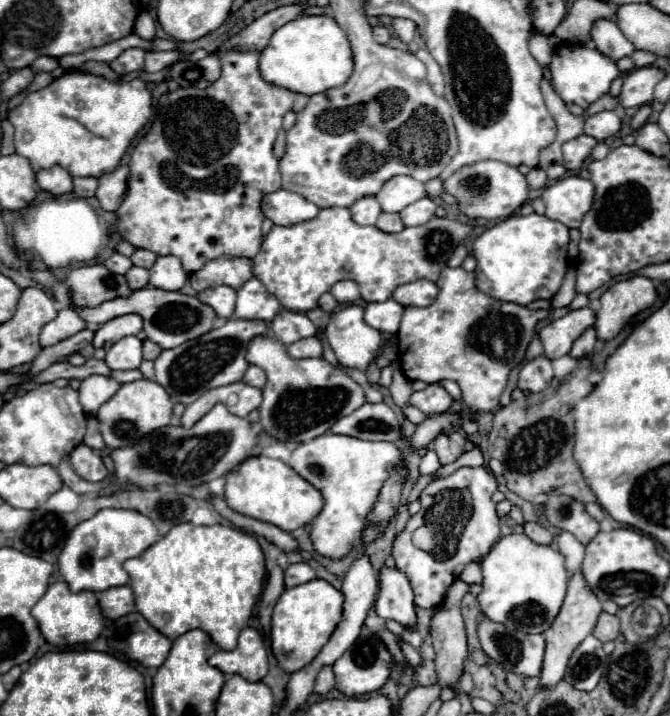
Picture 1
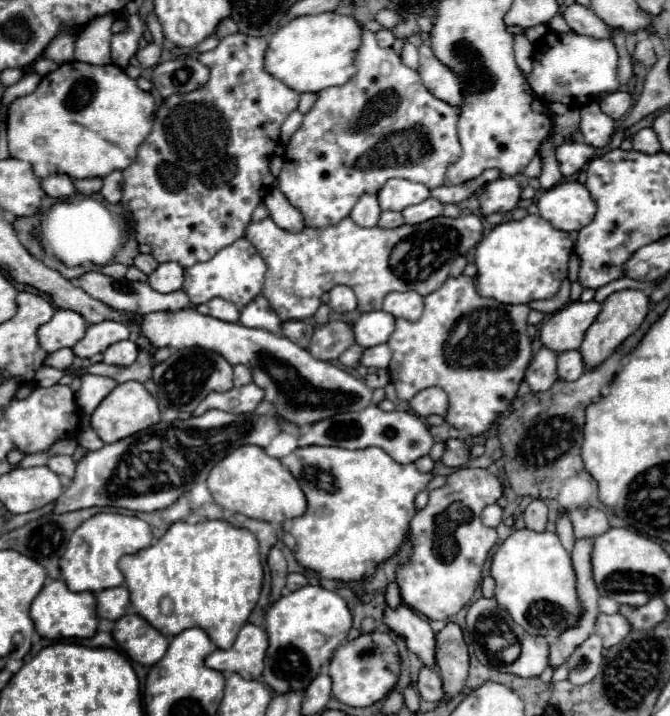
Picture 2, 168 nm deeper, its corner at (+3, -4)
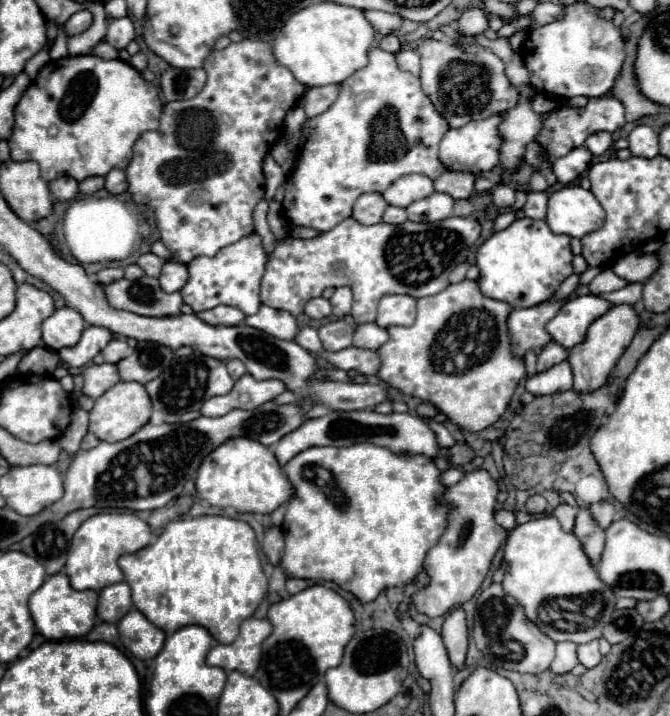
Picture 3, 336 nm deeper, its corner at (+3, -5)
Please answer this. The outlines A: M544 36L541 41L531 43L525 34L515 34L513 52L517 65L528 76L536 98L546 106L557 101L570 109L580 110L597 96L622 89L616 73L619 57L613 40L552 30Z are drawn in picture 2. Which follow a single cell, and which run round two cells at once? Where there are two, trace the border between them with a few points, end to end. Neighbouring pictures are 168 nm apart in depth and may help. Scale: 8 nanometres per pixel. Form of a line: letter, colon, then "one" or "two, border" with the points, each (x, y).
A: two, border (534, 43), (532, 68), (529, 71), (529, 75)

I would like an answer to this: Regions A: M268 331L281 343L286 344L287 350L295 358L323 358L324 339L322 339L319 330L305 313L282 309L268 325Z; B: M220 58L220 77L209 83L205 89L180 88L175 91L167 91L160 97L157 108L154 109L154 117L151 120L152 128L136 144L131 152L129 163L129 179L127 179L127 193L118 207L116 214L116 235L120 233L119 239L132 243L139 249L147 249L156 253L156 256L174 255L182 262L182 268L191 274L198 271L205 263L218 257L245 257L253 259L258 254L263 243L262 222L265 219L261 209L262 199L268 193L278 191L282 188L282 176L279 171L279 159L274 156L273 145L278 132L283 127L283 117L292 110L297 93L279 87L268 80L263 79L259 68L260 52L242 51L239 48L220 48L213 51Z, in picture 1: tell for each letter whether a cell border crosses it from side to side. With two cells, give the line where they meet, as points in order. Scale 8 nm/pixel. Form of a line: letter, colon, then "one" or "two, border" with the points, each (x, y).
A: two, border (319, 335), (300, 338), (286, 345)
B: one

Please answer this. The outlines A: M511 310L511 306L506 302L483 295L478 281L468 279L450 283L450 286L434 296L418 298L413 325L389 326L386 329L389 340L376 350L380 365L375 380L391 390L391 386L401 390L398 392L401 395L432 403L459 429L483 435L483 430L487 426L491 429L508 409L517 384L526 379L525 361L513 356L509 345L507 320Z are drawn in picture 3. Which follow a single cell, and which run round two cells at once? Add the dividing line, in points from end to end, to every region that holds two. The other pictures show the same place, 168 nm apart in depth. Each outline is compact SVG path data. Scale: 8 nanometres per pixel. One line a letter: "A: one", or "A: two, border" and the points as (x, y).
A: one

